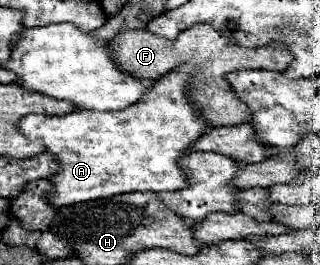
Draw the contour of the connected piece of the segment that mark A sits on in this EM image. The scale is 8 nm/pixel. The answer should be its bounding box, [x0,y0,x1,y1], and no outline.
[19,69,211,207]

